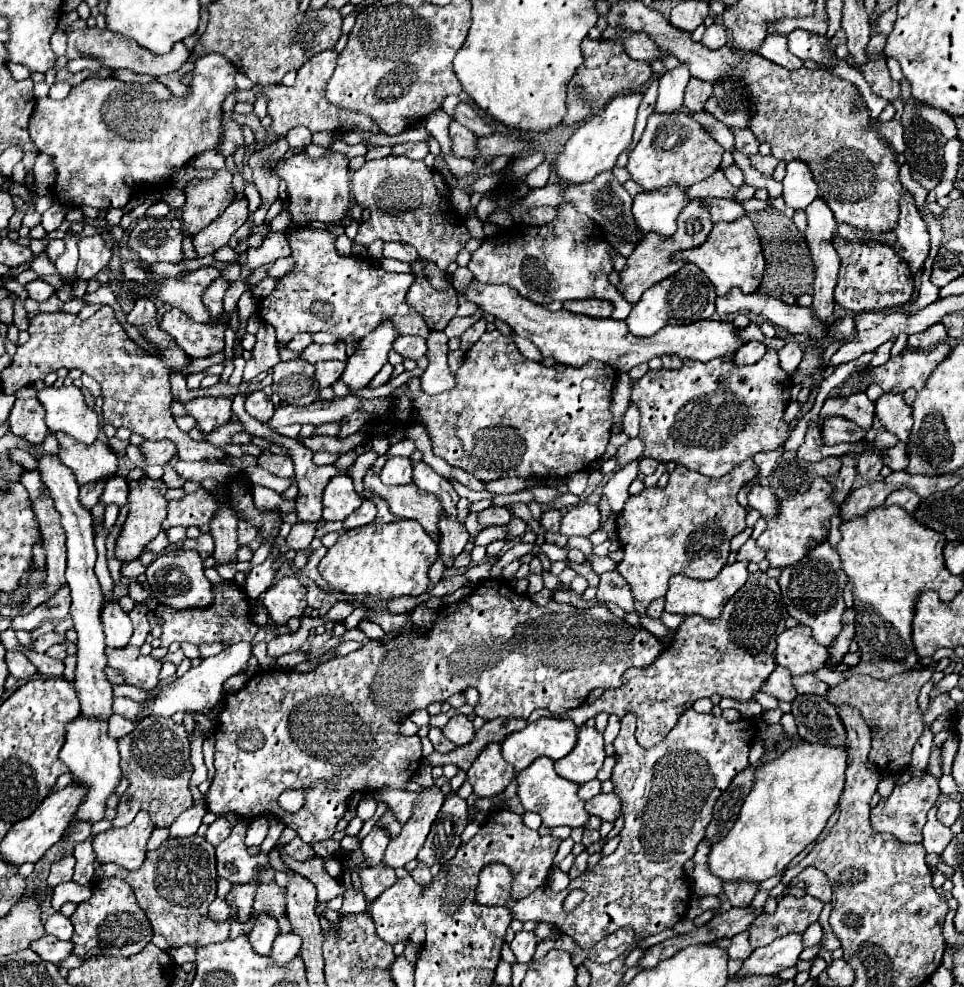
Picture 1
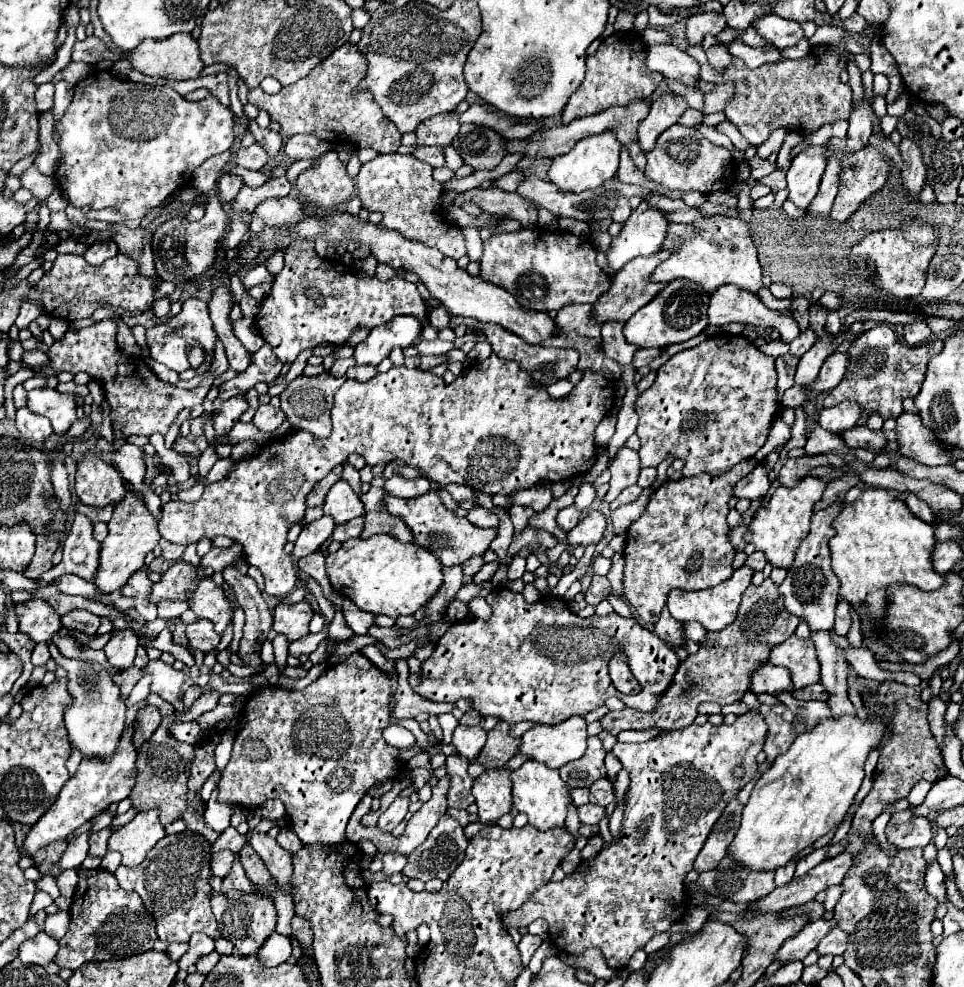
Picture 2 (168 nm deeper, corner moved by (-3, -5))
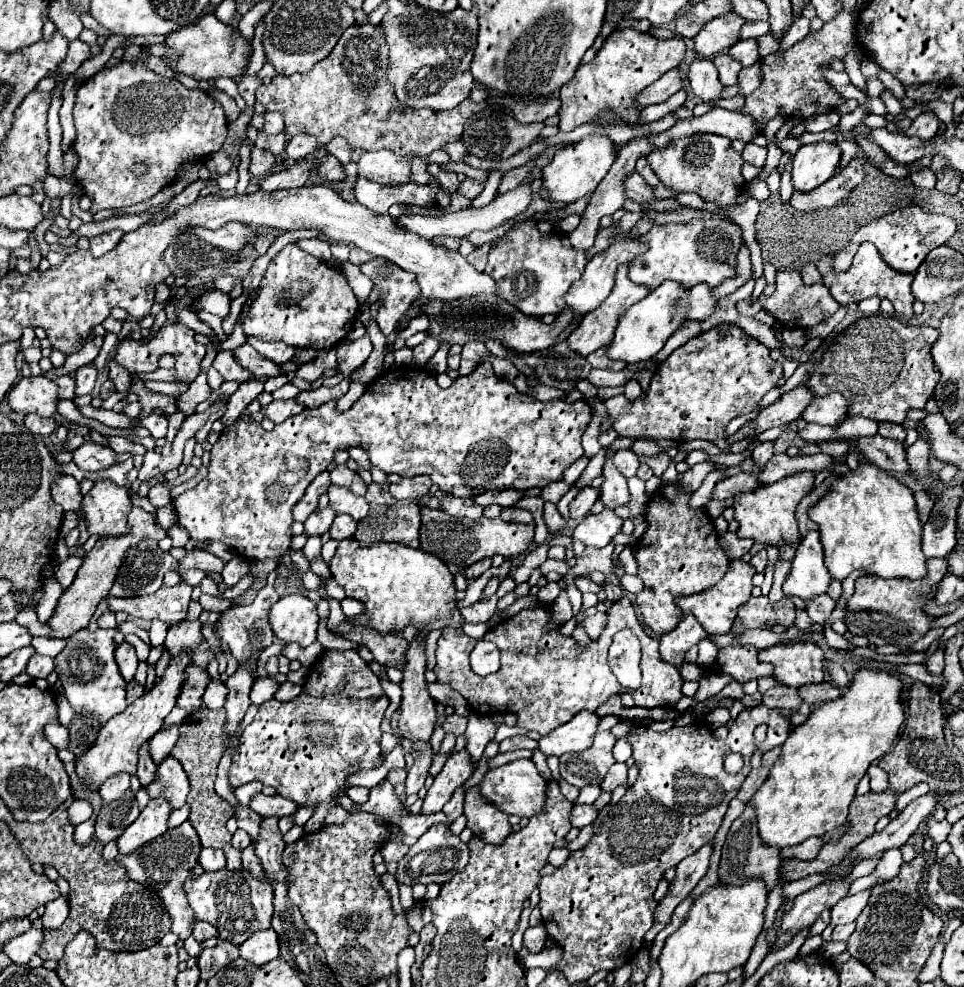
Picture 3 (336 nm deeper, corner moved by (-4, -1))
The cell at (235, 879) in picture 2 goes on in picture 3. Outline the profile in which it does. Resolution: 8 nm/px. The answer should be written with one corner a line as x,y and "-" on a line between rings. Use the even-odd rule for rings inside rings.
203,709
203,711
195,711
195,713
187,715
185,723
181,723
181,727
179,727
179,739
177,739
175,747
171,749
171,755
183,765
183,769
189,777
189,783
191,783
191,791
187,795
187,805
191,807
189,821
191,821
193,829
197,831
201,845
221,849
227,857
227,867
235,871
235,869
241,869
241,851
231,845
231,835
225,829
227,819
233,817
235,811
213,789
213,783
217,777
217,765
225,751
221,747
221,727
225,727
223,709
217,709
217,711

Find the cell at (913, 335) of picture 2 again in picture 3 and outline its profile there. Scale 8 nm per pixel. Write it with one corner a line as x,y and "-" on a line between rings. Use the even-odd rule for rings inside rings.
869,243
861,245
855,259
853,259
853,265
847,273
835,273
831,269
831,257
825,255
823,259
819,259
817,263
817,269
821,273
821,281
827,285
829,293
833,295
833,299
841,305
857,305
859,301
867,299
867,297
881,297
881,299
889,299
895,307
895,313
899,319
907,321
913,317
913,293
911,293
911,283
913,283
913,275
907,275
907,273
901,273
901,271
893,271
883,259
881,255
877,253
877,249

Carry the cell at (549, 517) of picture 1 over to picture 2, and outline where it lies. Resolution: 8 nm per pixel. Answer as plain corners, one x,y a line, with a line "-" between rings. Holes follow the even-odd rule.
572,505
572,507
566,507
566,509
562,509
562,511
558,513
556,523
560,525
560,529
562,529
562,531
570,531
570,529
574,529
574,527
576,527
578,519
580,519
580,511

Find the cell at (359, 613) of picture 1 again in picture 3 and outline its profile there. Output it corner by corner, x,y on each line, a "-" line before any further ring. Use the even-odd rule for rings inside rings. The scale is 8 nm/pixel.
283,683
281,687
279,687
279,691
275,693
275,699
277,701
293,701
297,695
301,693
301,687
297,687
297,685
293,685
293,683

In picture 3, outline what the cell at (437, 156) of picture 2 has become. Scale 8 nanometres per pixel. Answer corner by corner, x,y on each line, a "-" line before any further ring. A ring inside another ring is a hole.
457,141
457,143
449,143
449,145
445,145
445,151
449,153
449,157
451,157
451,161
455,161
455,163
459,163
459,161
463,161
463,157
465,157
465,155
469,153
463,141

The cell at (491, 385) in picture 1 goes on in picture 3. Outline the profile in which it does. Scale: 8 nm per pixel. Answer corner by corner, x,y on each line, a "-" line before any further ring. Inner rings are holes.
481,363
471,375
465,375
465,377
457,377
453,381
451,387
447,389
439,389
437,387
437,381
435,377
425,371
425,369
415,369
415,367
397,367
397,369
391,369
391,371
385,371
381,373
381,377
377,377
369,387
367,391
363,393
361,399
357,399
353,403
351,409
343,411
343,413
337,413
335,411
335,401
329,401
317,409
305,409
301,415
293,417
293,419
287,419
285,423
281,425
275,425
273,431
265,431
261,425
257,425
255,421
249,421
249,417
245,419
239,419
237,425
231,425
231,427
225,427
225,431
221,433
219,441
213,445
211,449
211,463
209,463
209,473
207,477
195,487
195,489
189,489
185,493
181,493
175,501
173,501
173,507
175,507
175,513
177,513
177,525
185,527
189,531
189,537
191,539
197,539
197,541
221,541
221,543
227,543
231,547
235,547
235,551
251,561
263,561
263,559
269,559
269,557
283,557
283,553
287,553
289,549
289,543
291,543
291,523
293,523
293,517
291,517
291,507
303,497
305,489
309,487
309,483
321,473
327,469
327,465
333,461
333,453
337,449
349,449
349,447
363,447
371,459
373,465
377,465
379,469
383,469
385,473
399,473
401,477
415,477
415,475
427,475
431,477
431,481
435,485
439,485
441,491
447,491
455,497
475,497
475,491
477,493
483,493
483,491
491,491
491,489
519,489
519,491
525,491
525,489
531,489
531,487
545,487
549,485
551,481
561,481
563,477
563,471
575,463
581,455
583,455
583,447
581,447
581,435
583,431
587,429
587,425
591,423
591,407
587,401
579,399
575,403
567,403
563,399
557,399
557,401
549,401
549,403
541,403
529,395
523,395
519,393
509,381
501,381
491,363

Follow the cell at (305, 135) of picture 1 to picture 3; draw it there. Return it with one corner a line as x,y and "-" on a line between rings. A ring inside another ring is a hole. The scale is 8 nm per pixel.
297,135
297,137
291,137
289,145
287,145
287,155
293,159
293,161
299,161
307,155
311,155
313,151
319,149
319,143
317,139
313,139
311,135

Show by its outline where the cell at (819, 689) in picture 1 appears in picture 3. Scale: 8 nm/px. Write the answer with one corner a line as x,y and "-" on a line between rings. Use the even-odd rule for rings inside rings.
825,681
825,683
817,683
817,685
803,685
799,689
799,695
803,697
803,701
807,701
809,705
815,703
823,703
823,701
831,701
837,699
841,695
841,689
835,687
833,683

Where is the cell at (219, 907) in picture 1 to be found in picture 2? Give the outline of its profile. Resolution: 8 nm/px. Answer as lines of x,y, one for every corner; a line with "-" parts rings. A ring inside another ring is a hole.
242,891
228,893
212,893
212,913
220,925
222,937
230,939
240,955
254,955
262,949
266,939
276,931
276,909
270,897
262,895
242,895

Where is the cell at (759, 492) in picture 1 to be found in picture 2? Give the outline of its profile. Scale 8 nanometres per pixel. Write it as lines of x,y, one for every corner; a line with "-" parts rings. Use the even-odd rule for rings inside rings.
758,465
756,471
752,471
752,475
740,479
740,483
736,483
736,491
734,495
740,497
740,499
750,499
750,501
756,501
756,499
766,499
768,497
768,491
770,491
770,481
768,481
768,471

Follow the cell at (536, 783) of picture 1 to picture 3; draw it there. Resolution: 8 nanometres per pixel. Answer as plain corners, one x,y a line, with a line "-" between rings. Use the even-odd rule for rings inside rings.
515,759
515,761
501,765
501,767
489,769
477,787
479,787
481,797
485,801
493,803
503,813
519,815
519,817
531,817
535,813
541,813
541,805
545,801
547,781
537,773
535,763
531,759

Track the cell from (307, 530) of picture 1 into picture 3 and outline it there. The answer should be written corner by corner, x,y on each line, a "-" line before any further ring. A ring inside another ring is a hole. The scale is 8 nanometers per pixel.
331,507
313,511
305,521
305,535
323,535
325,531
329,531
333,519
335,519
335,511

